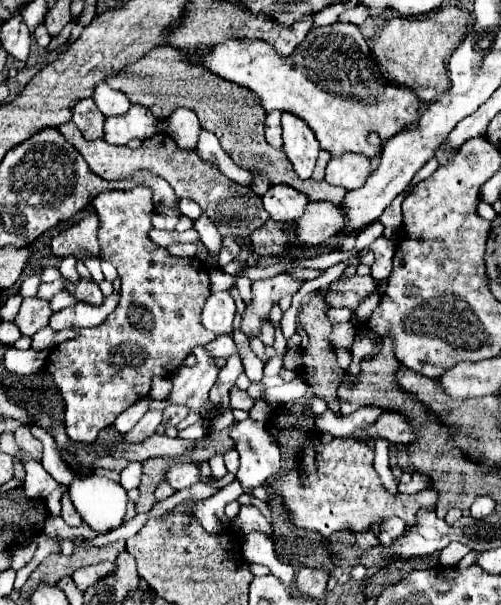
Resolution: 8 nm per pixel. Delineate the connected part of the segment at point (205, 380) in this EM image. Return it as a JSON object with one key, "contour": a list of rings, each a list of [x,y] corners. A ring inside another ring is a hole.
{"contour":[[[196,348],[194,356],[198,360],[196,366],[180,366],[176,370],[172,392],[166,398],[168,404],[200,410],[200,406],[208,402],[208,392],[214,386],[218,368],[212,364],[212,358],[202,348]]]}

